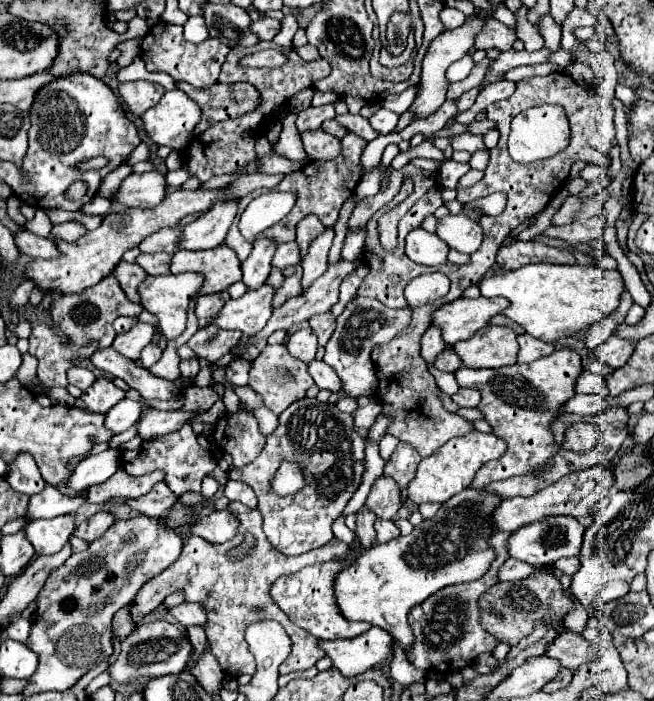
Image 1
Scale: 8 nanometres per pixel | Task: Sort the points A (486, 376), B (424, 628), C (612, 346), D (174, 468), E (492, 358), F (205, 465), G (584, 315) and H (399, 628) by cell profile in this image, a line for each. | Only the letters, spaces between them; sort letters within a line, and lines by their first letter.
A
B
C
D F
E
G
H

